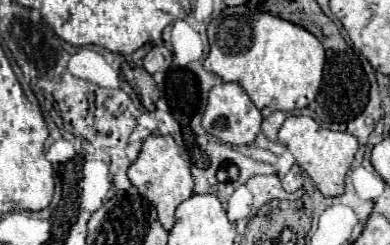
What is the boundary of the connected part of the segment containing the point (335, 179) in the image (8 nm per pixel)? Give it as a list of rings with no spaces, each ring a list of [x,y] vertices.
[[[288,116],[278,130],[278,142],[282,142],[294,154],[296,164],[312,178],[324,196],[338,196],[344,192],[344,176],[358,150],[358,140],[352,134],[322,128],[310,116]]]

